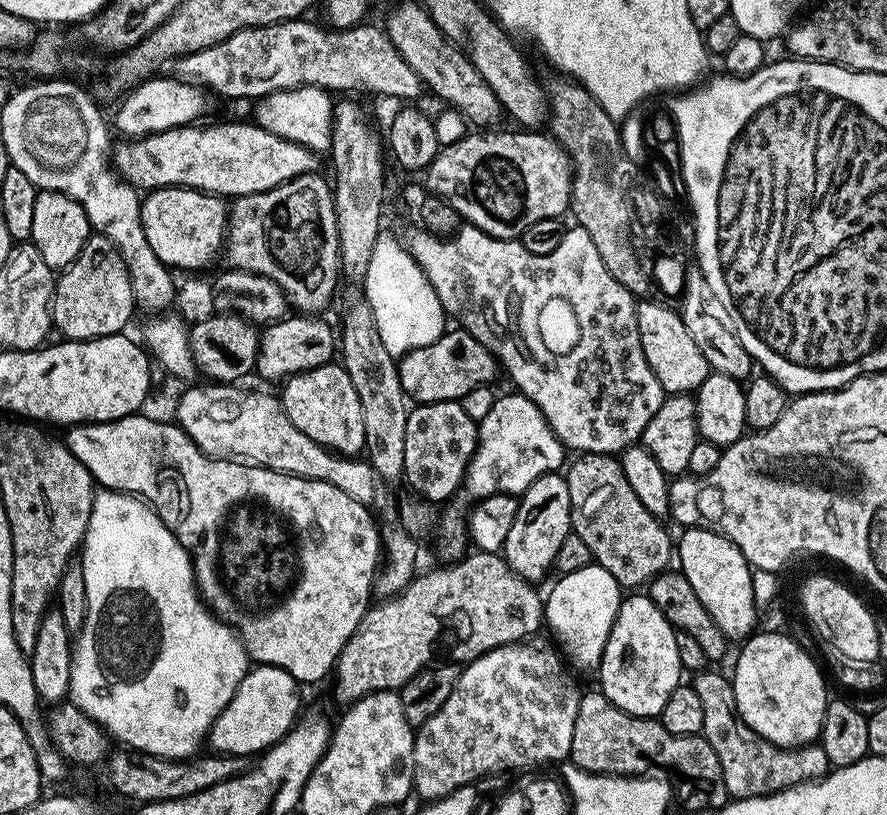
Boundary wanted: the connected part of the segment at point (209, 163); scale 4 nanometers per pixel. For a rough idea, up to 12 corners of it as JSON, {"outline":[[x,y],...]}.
{"outline":[[259,124],[124,138],[110,163],[137,190],[249,196],[321,157]]}

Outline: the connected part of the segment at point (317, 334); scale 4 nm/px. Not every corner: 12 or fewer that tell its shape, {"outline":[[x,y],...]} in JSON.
{"outline":[[316,314],[260,332],[255,375],[283,382],[333,363],[338,336]]}

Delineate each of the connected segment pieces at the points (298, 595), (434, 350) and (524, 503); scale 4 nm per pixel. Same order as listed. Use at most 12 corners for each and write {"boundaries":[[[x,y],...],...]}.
{"boundaries":[[[141,414],[69,427],[93,481],[198,544],[260,506],[260,578],[200,599],[257,665],[335,669],[382,563],[369,505]],[[445,331],[399,357],[402,390],[427,406],[491,385],[498,361]],[[567,479],[519,497],[502,555],[523,580],[553,571],[571,532]]]}

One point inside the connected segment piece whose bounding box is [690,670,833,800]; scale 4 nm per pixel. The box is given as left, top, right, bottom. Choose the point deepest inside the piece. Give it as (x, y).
(752, 766)

